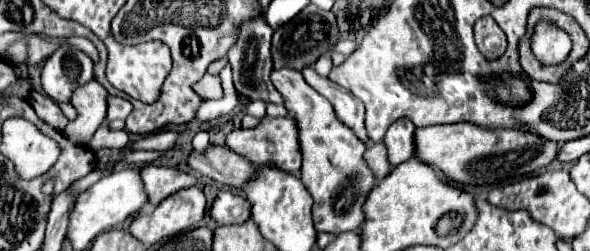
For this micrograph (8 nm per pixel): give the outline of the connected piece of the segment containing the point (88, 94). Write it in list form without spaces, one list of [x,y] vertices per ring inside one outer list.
[[[95,79],[73,91],[71,105],[77,109],[77,119],[71,121],[63,131],[71,143],[89,145],[91,137],[105,119],[107,97],[109,93]]]

